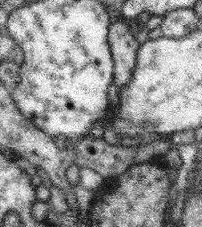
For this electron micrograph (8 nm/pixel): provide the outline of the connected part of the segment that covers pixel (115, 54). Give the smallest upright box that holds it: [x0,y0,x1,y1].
[107,21,140,89]

